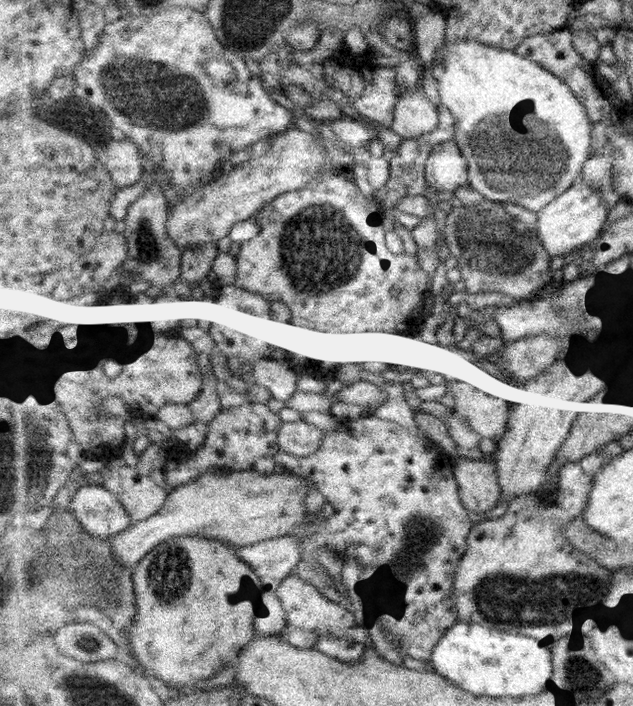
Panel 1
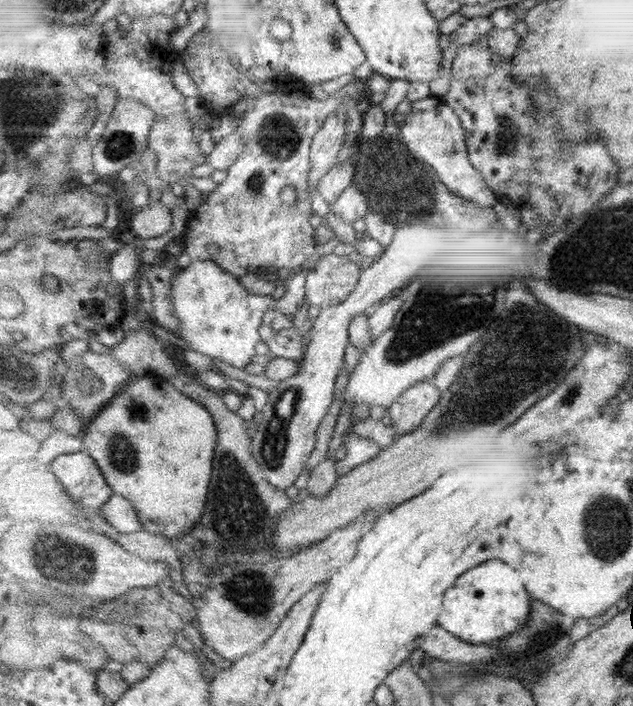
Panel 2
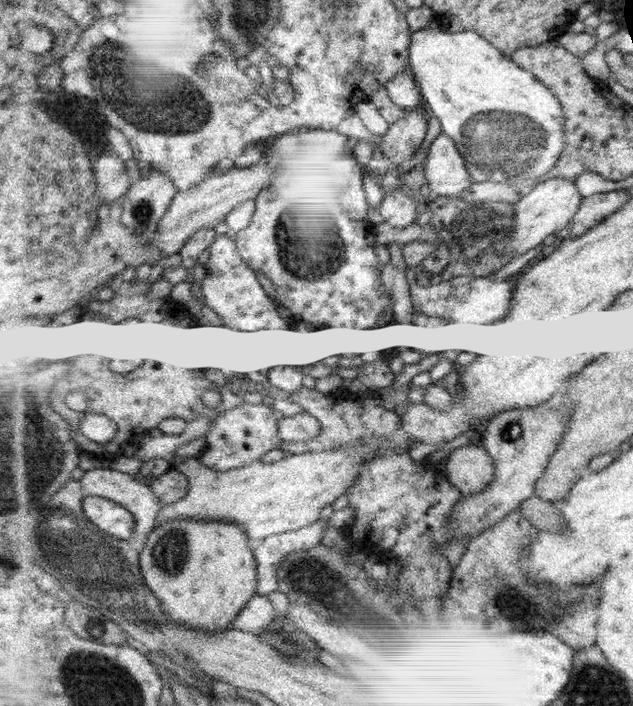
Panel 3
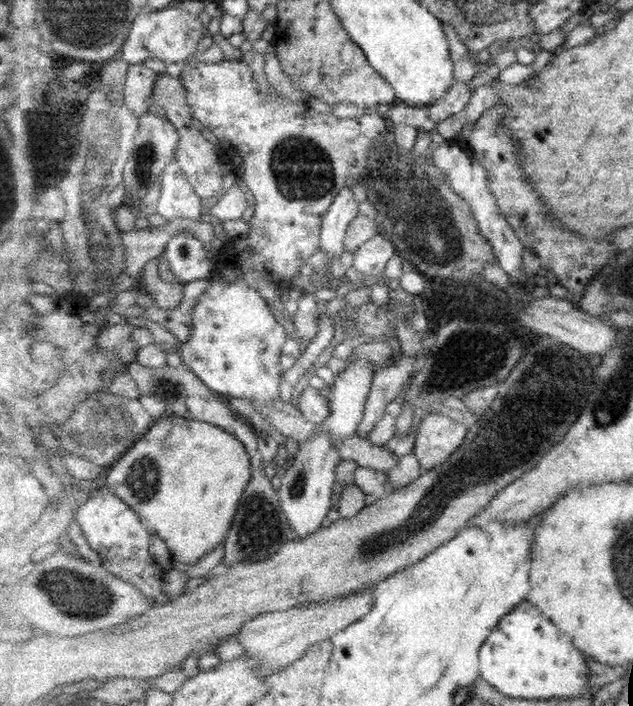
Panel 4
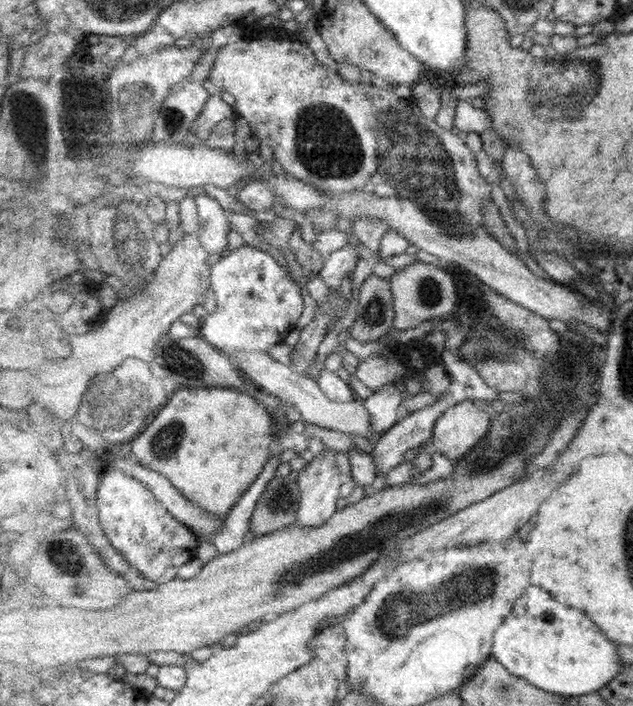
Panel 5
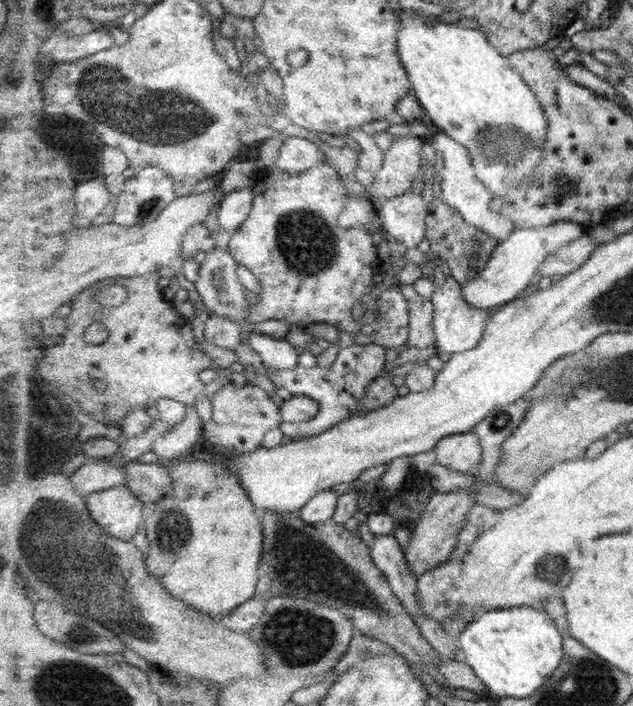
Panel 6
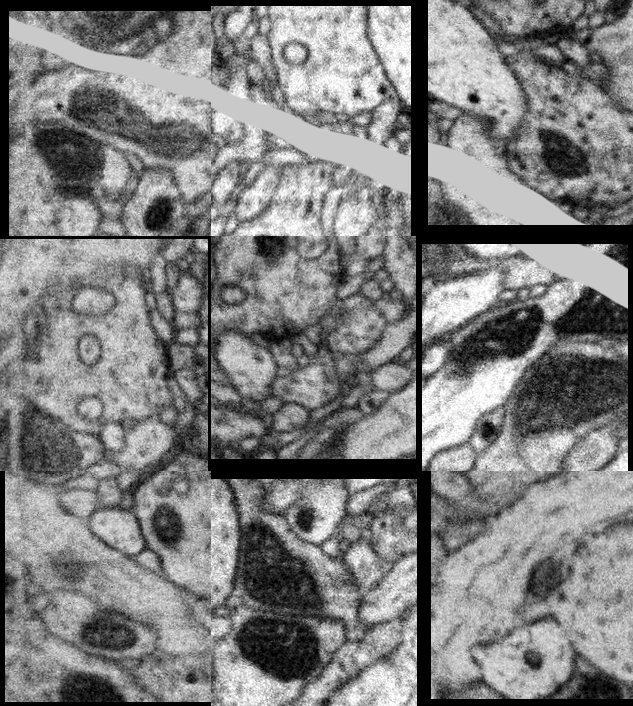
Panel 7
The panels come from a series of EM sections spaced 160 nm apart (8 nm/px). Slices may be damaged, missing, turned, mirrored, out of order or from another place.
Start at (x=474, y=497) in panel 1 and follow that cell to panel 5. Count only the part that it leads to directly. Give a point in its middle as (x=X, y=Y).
(x=461, y=429)

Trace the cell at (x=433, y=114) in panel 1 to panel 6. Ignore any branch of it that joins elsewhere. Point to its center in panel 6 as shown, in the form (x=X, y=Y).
(x=404, y=160)

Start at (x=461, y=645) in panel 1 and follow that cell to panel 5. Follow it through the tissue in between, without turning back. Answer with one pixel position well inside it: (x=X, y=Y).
(x=558, y=649)

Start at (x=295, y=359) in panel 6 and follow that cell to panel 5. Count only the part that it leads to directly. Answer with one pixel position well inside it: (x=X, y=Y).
(x=258, y=304)

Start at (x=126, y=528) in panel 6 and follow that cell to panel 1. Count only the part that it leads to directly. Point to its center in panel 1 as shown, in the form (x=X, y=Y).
(x=103, y=514)

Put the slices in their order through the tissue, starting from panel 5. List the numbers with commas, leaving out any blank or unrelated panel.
5, 4, 2, 7, 6, 3, 1

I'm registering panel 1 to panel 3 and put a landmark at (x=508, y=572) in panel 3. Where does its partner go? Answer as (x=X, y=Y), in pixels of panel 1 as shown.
(x=498, y=566)

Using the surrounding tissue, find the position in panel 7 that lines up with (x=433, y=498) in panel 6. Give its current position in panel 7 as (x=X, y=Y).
(x=443, y=506)

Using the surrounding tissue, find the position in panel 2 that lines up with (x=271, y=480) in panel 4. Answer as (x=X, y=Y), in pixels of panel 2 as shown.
(x=239, y=441)

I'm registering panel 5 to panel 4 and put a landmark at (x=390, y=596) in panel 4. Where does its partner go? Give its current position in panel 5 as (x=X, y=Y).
(x=410, y=580)

